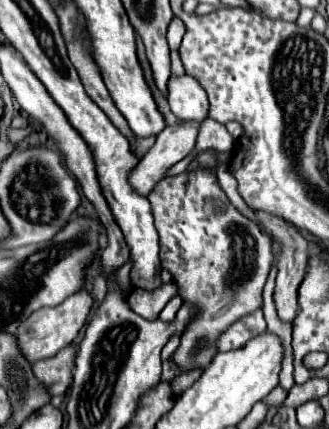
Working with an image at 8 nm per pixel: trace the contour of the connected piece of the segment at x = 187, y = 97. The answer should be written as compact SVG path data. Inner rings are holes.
M188 74L168 80L168 102L178 120L202 122L208 116L208 94L200 82Z

